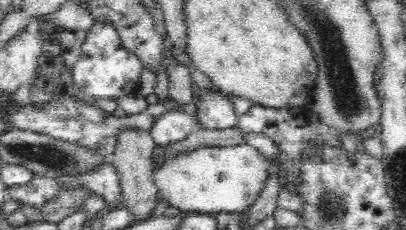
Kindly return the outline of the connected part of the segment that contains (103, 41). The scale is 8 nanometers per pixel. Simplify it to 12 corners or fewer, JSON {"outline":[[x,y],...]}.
{"outline":[[109,20],[87,31],[73,64],[88,102],[139,89],[141,58]]}

